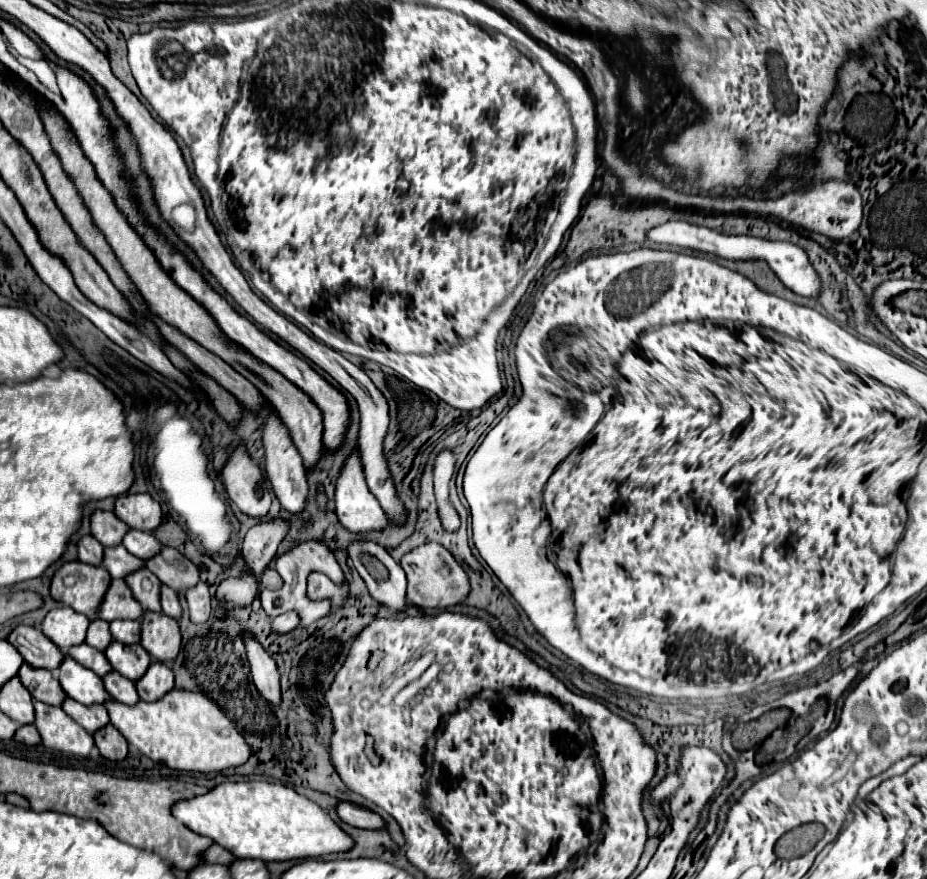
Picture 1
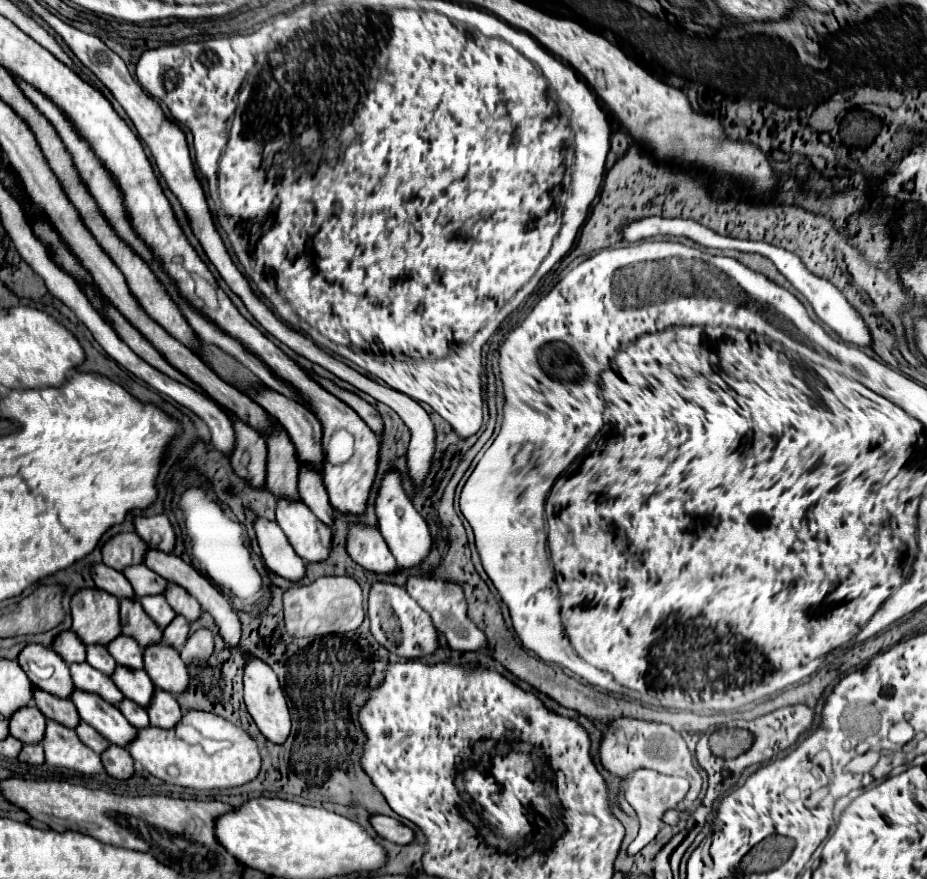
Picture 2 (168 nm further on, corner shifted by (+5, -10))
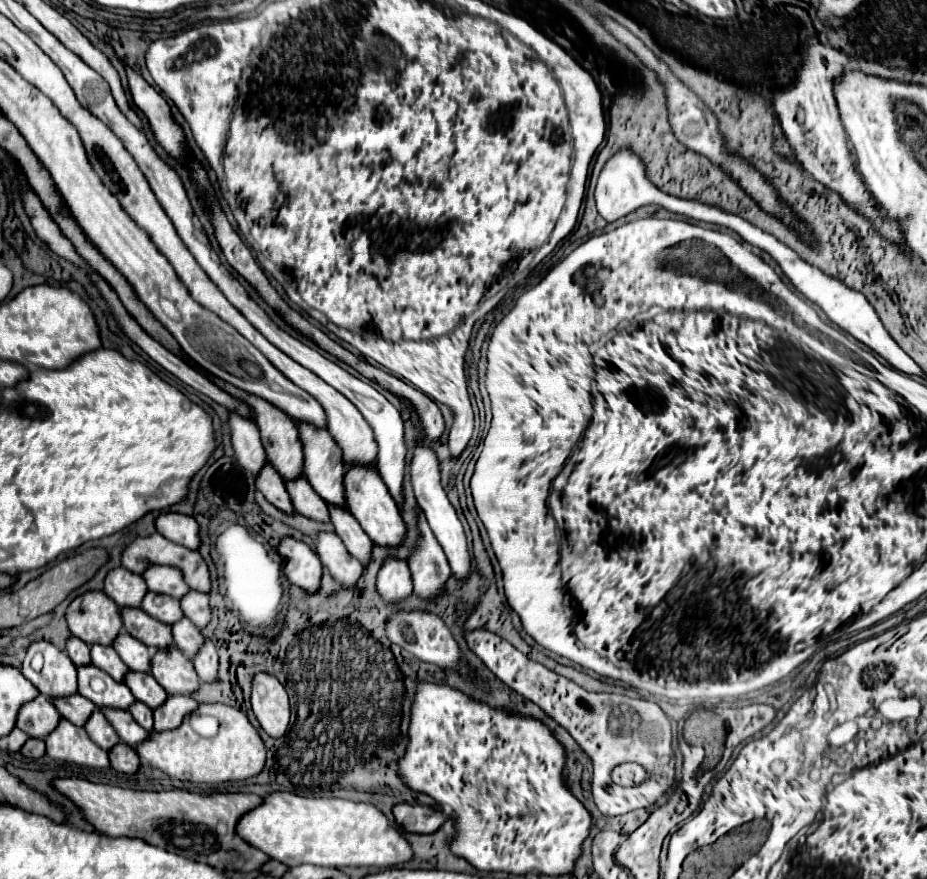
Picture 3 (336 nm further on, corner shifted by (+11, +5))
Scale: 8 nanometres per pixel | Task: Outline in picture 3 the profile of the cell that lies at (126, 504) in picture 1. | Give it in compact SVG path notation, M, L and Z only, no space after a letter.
M160 513L154 521L156 531L164 535L166 539L184 545L188 549L196 549L200 539L198 539L198 525L190 515L182 513Z

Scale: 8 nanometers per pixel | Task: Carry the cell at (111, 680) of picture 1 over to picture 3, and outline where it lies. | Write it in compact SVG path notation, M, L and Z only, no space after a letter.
M136 701L134 705L130 705L130 709L128 709L130 713L132 713L132 717L136 719L136 723L138 725L142 725L146 731L150 731L152 729L152 709L148 707L148 705L142 705L140 701Z

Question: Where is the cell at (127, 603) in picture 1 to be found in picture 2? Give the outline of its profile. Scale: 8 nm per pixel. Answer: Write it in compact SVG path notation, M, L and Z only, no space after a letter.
M132 600L120 602L120 620L122 620L122 634L134 638L140 648L158 644L162 640L162 630L146 616L144 608Z

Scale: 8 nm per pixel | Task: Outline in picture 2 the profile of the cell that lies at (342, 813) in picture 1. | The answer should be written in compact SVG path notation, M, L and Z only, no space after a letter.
M372 816L372 826L382 838L394 844L410 844L414 840L414 830L390 816Z

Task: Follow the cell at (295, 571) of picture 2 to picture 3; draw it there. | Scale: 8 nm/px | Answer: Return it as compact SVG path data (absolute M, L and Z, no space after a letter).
M282 537L276 545L276 553L284 559L282 569L284 577L308 591L316 591L322 575L322 563L318 561L316 553L304 543L294 537Z

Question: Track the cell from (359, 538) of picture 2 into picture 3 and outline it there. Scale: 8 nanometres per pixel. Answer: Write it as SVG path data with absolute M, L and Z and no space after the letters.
M384 557L378 571L378 591L386 601L400 601L412 593L412 577L406 561L398 557Z

